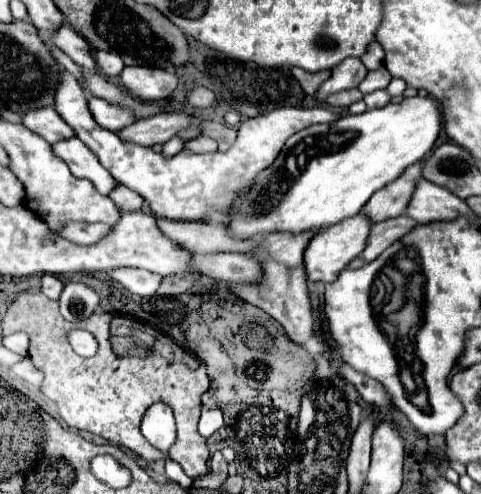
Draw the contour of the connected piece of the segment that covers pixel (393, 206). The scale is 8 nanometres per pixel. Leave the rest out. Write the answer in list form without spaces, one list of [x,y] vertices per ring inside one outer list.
[[[415,163],[413,167],[409,167],[409,171],[405,171],[405,175],[397,179],[397,183],[389,183],[389,187],[383,187],[381,191],[377,191],[377,195],[369,199],[369,207],[365,207],[365,211],[361,213],[371,215],[375,223],[379,223],[381,219],[389,219],[405,213],[413,197],[413,189],[417,187],[417,179],[423,177],[421,169],[423,169],[423,163]]]

